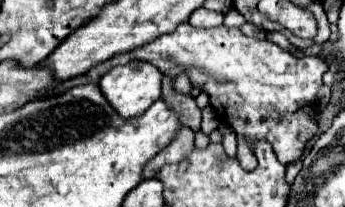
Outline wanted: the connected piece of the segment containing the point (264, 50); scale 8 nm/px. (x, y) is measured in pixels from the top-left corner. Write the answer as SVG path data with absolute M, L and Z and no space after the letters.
M183 22L173 32L155 38L147 46L129 54L119 54L109 62L95 66L89 74L77 76L55 90L59 94L77 84L97 82L113 66L127 64L131 60L151 62L173 78L179 72L189 72L189 80L209 94L211 106L218 116L237 132L237 160L245 170L253 170L253 166L257 166L253 154L255 140L267 140L273 146L277 160L281 164L291 164L301 156L303 148L317 132L317 124L309 116L317 108L315 96L323 84L323 74L329 70L325 60L321 56L297 58L269 40L243 36L239 28L227 26L195 28L189 22Z

